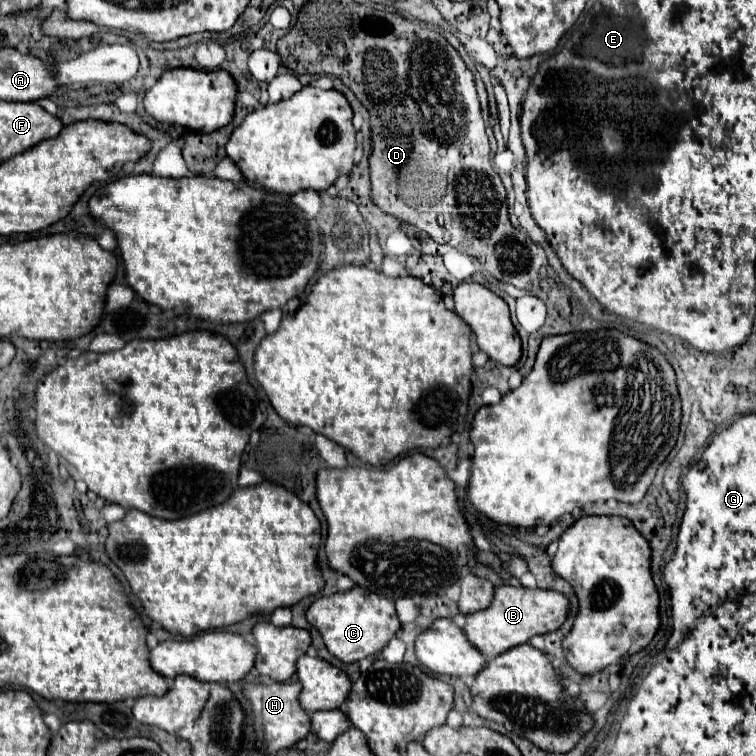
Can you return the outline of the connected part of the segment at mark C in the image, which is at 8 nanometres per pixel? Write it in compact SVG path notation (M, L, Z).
M360 586L318 598L306 610L306 620L320 632L328 652L342 662L358 662L378 654L400 630L394 602L376 592L362 590Z

